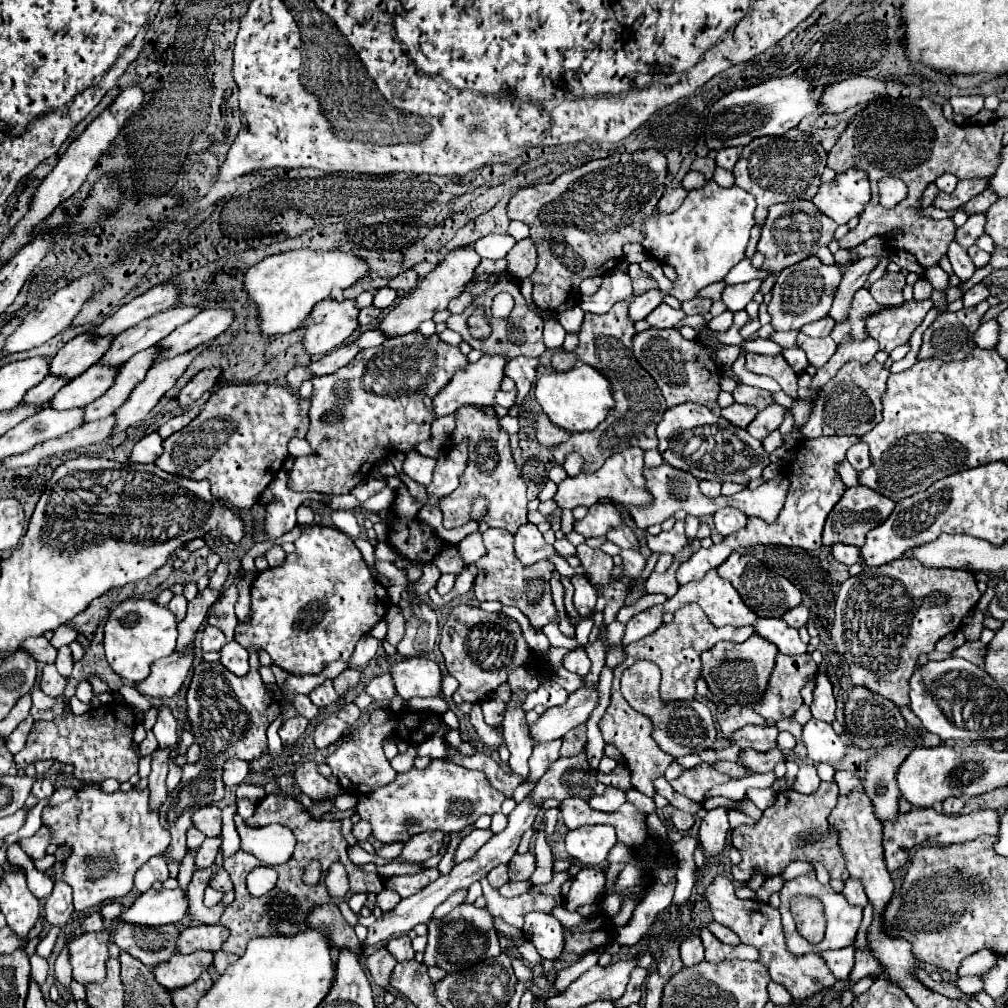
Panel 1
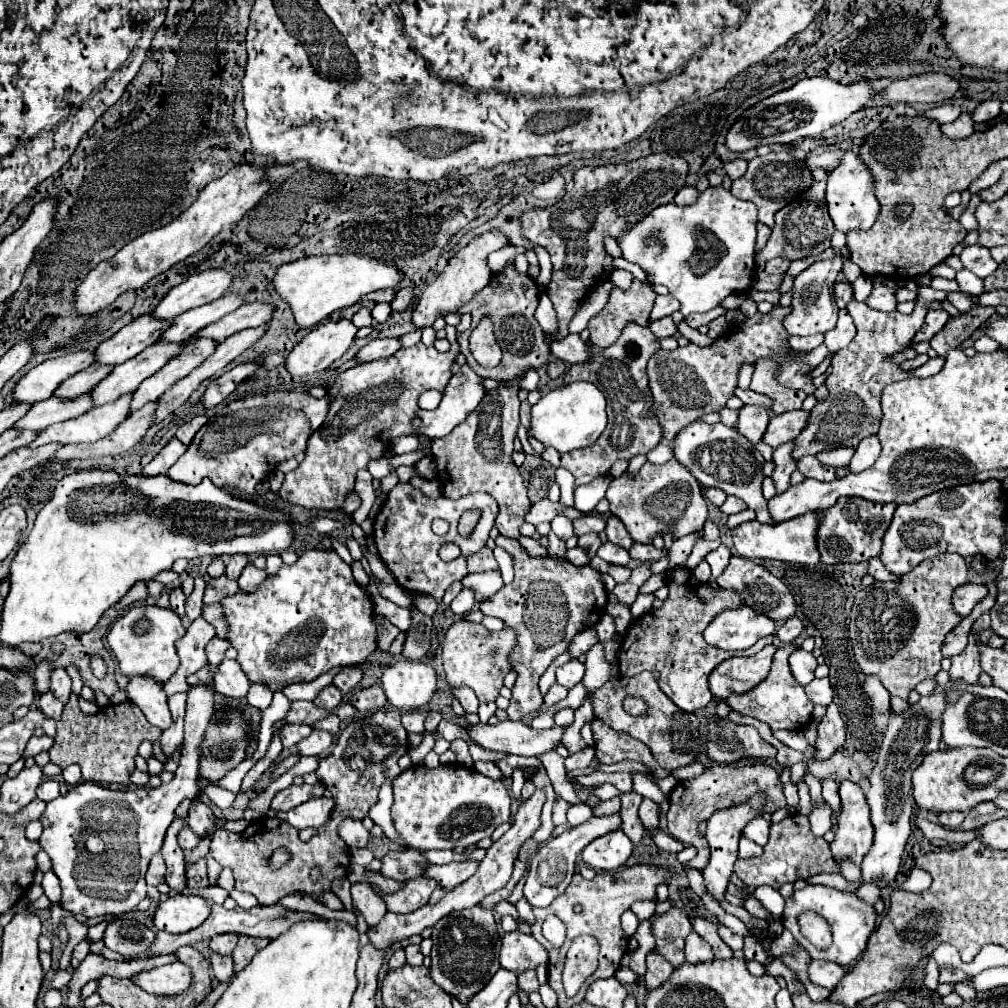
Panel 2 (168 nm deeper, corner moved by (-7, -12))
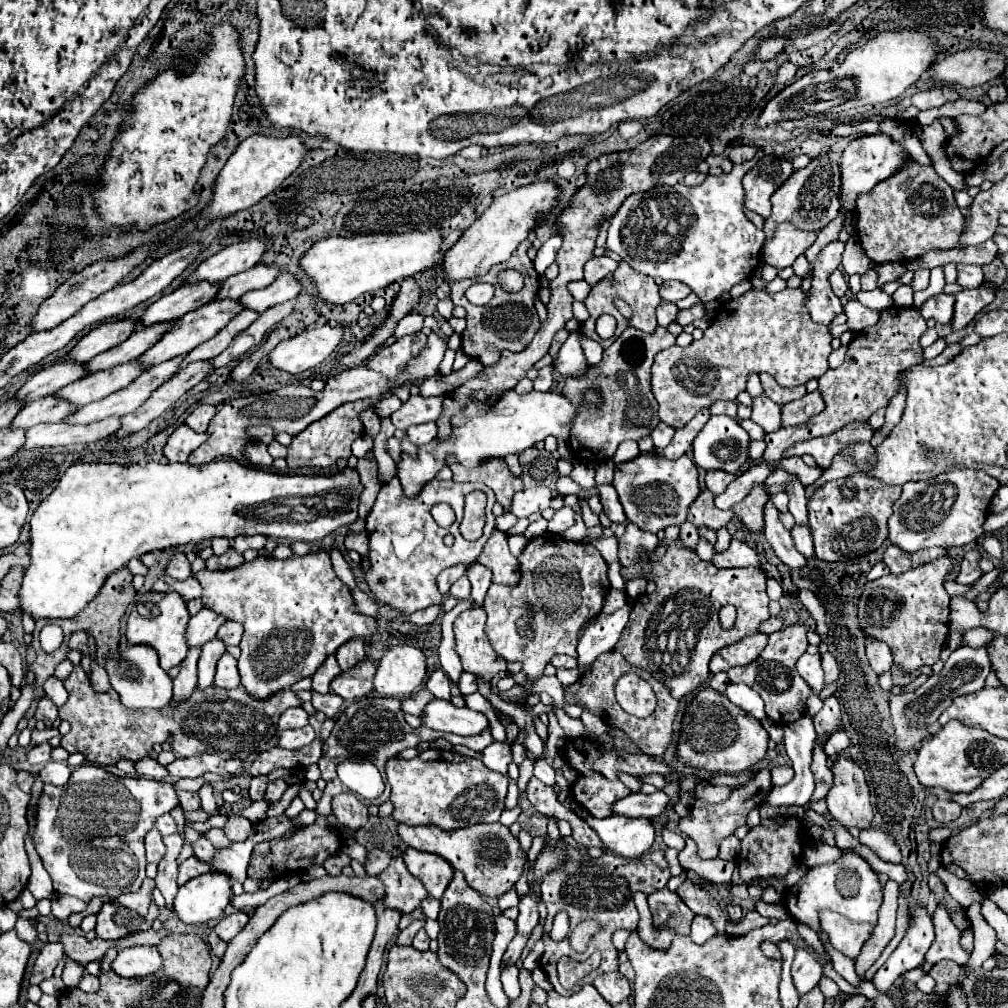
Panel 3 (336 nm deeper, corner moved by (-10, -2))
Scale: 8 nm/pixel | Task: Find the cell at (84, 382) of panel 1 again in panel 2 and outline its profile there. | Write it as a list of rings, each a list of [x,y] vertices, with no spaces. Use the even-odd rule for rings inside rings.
[[[156,341],[144,353],[138,353],[136,357],[128,359],[126,363],[120,363],[114,367],[114,371],[92,389],[92,401],[94,405],[104,405],[116,401],[124,393],[132,393],[138,389],[138,385],[156,373],[160,367],[168,363],[168,359],[180,355],[182,347],[186,343],[166,343],[166,341]]]

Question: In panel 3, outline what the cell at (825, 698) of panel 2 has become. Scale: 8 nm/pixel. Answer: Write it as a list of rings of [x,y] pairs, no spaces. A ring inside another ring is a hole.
[[[831,653],[823,655],[823,671],[825,671],[825,685],[831,685],[831,683],[837,681],[839,669],[837,669],[837,661]]]

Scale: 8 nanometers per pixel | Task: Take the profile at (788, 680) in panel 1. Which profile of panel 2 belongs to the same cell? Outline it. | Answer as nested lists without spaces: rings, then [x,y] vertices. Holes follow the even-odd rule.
[[[784,645],[776,649],[774,659],[772,659],[772,669],[762,683],[756,685],[756,689],[750,689],[748,693],[742,693],[742,695],[730,693],[726,703],[738,713],[744,713],[744,715],[750,715],[758,721],[768,723],[770,729],[774,729],[774,731],[776,729],[802,729],[802,727],[806,727],[812,719],[812,709],[814,709],[814,703],[806,697],[804,687],[792,679],[792,673],[790,673],[790,667],[786,661]]]

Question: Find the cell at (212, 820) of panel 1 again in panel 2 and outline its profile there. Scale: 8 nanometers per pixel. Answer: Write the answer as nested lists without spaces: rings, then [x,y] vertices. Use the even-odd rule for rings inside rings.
[[[194,799],[188,809],[188,825],[198,837],[202,837],[216,827],[216,817],[208,805]]]

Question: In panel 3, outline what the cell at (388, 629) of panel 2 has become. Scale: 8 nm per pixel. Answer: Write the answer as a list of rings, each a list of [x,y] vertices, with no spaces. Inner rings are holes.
[[[355,587],[355,589],[353,589],[353,597],[355,597],[357,607],[359,607],[361,613],[371,615],[371,617],[375,617],[375,615],[379,613],[379,605],[377,605],[377,601],[375,601],[369,593],[365,593],[365,591],[361,591],[359,587]]]

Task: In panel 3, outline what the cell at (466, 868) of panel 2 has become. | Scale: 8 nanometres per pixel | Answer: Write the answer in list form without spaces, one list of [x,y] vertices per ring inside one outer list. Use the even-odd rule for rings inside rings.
[[[411,847],[403,853],[403,859],[407,863],[407,869],[425,883],[429,895],[441,899],[453,879],[455,869],[451,867],[451,863],[435,853],[423,853]]]

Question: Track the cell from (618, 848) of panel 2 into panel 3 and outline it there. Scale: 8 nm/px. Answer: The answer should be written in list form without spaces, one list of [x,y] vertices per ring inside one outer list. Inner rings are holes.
[[[609,815],[605,819],[587,817],[591,829],[599,835],[605,851],[621,857],[639,857],[653,845],[655,831],[649,819],[627,819],[623,815]]]

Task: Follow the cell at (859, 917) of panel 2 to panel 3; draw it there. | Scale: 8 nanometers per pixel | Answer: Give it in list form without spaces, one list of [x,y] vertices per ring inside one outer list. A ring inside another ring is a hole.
[[[847,853],[837,863],[819,865],[819,867],[809,869],[807,875],[803,879],[799,879],[795,903],[789,903],[787,909],[791,911],[791,917],[797,923],[811,927],[813,931],[819,933],[819,937],[823,941],[827,941],[827,935],[821,929],[821,919],[819,919],[819,913],[823,909],[835,911],[855,923],[877,925],[881,903],[883,903],[883,889],[877,881],[877,873],[857,853]]]

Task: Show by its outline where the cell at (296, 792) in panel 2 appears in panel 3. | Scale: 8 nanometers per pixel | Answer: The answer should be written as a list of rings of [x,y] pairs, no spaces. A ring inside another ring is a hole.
[[[277,779],[277,781],[271,781],[267,791],[265,791],[265,799],[271,799],[271,801],[279,801],[283,797],[287,789],[287,783],[283,779]]]

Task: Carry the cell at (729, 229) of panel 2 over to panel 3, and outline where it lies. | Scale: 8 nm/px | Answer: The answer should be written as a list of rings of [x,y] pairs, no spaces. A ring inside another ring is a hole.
[[[759,157],[753,161],[735,165],[729,175],[707,175],[705,183],[699,187],[687,187],[683,183],[677,185],[659,185],[647,191],[647,195],[631,195],[625,205],[617,211],[609,225],[607,249],[621,255],[625,263],[629,263],[635,271],[649,275],[653,279],[661,277],[663,281],[675,279],[691,287],[691,291],[699,297],[699,301],[709,303],[719,299],[723,293],[731,291],[737,283],[749,279],[759,267],[761,247],[765,243],[763,231],[759,231],[745,215],[745,191],[741,187],[743,175],[755,165]]]

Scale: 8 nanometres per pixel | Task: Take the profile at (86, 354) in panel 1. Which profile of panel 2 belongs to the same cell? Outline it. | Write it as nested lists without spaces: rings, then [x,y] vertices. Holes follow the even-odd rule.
[[[152,313],[140,315],[122,327],[114,337],[98,345],[96,361],[102,365],[120,365],[156,343],[168,325],[172,325],[172,321],[158,321]]]

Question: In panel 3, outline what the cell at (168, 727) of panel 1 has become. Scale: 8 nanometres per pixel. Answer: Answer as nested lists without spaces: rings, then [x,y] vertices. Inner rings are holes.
[[[127,647],[125,651],[119,651],[111,655],[107,663],[107,673],[111,679],[111,687],[121,697],[121,703],[129,709],[163,709],[171,701],[173,681],[167,675],[167,671],[159,667],[155,651],[151,651],[151,647]]]

